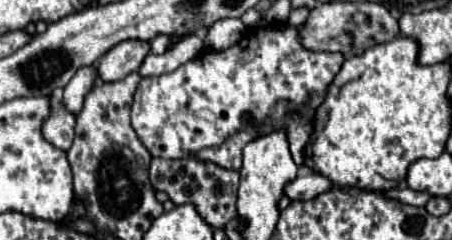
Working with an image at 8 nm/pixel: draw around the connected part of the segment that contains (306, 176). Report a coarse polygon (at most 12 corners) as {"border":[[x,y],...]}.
{"border":[[307,166],[283,192],[291,200],[311,200],[333,184]]}

